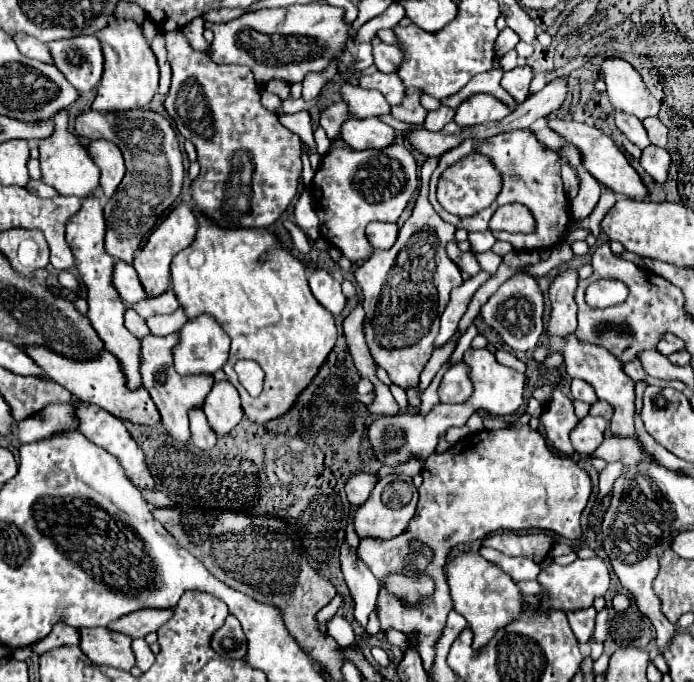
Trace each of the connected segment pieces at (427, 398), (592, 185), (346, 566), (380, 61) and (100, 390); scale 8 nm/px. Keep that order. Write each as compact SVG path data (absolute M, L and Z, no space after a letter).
M444 365L440 371L438 371L438 375L432 379L432 383L430 383L430 387L422 393L422 405L420 405L420 413L428 413L434 405L438 405L440 401L438 401L438 385L440 385L440 379L442 379L442 375L448 371L448 367Z
M572 167L580 179L580 191L576 195L576 199L572 201L572 215L574 215L574 221L580 221L584 217L588 217L594 209L594 205L598 203L598 197L600 197L600 185L598 181L588 175L582 167Z
M342 545L342 573L346 579L346 585L354 599L354 619L360 623L360 627L368 625L368 617L376 607L378 597L378 579L366 569L366 565L348 551L346 545Z
M374 37L372 41L372 55L374 55L374 65L378 67L378 71L382 73L394 73L402 61L402 51L394 45L382 43L378 37Z
M22 345L24 353L32 355L32 361L36 361L36 365L40 365L40 369L56 383L60 383L62 387L66 387L72 395L80 397L82 401L94 403L102 409L106 409L108 413L132 421L132 423L140 423L140 425L156 425L160 421L158 409L154 405L154 401L148 397L146 389L138 389L138 391L130 391L126 387L124 375L120 371L120 365L116 361L116 357L112 357L112 353L104 351L100 353L100 357L96 357L96 361L68 361L66 357L60 357L58 353L52 353L50 349L40 349L40 345Z

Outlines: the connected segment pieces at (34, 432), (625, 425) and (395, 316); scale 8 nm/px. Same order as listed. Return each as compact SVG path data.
M46 405L40 413L34 413L24 421L16 421L14 425L18 439L22 443L30 443L56 433L56 429L76 427L76 421L72 421L72 417L72 405Z
M572 333L572 337L568 337L568 341L552 341L552 337L546 337L548 341L548 351L550 353L562 353L564 355L564 363L566 363L566 371L572 379L584 379L588 381L598 399L608 401L614 407L614 417L610 421L610 431L614 435L630 435L634 437L634 381L622 371L622 363L612 357L606 349L600 349L600 345L588 345L586 341L580 341L576 333Z
M438 157L424 161L420 171L420 195L392 249L374 251L370 259L354 271L356 283L364 293L362 307L366 311L364 335L368 349L376 365L384 367L392 383L402 389L418 385L418 377L432 355L440 315L450 299L450 291L462 283L460 269L446 255L446 243L454 239L456 227L442 221L428 201L428 179L438 161Z

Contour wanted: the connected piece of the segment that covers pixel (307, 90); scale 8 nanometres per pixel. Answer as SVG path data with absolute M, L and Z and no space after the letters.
M332 61L332 65L328 69L324 69L324 73L308 73L308 77L304 77L302 85L302 99L304 101L312 101L318 97L320 89L330 81L330 77L334 77L338 73L338 61Z

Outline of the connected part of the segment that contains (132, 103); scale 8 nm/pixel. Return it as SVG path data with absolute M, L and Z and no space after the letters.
M112 19L106 29L96 35L104 51L104 75L98 87L98 95L92 103L94 111L128 111L146 107L158 93L158 65L156 57L146 43L142 29L134 21Z

